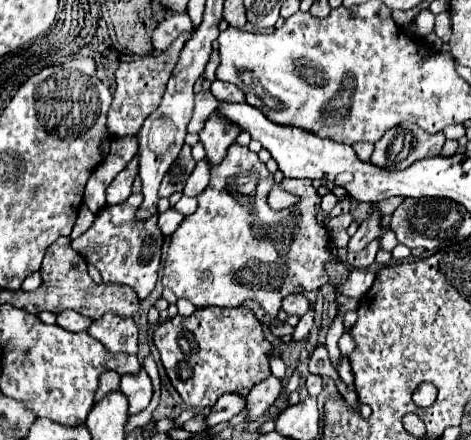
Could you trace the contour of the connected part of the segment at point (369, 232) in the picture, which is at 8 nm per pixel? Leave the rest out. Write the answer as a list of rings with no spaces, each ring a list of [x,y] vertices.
[[[373,212],[369,220],[365,220],[359,230],[355,232],[355,236],[351,238],[349,246],[347,246],[347,252],[361,252],[371,240],[375,240],[379,236],[379,214]]]

